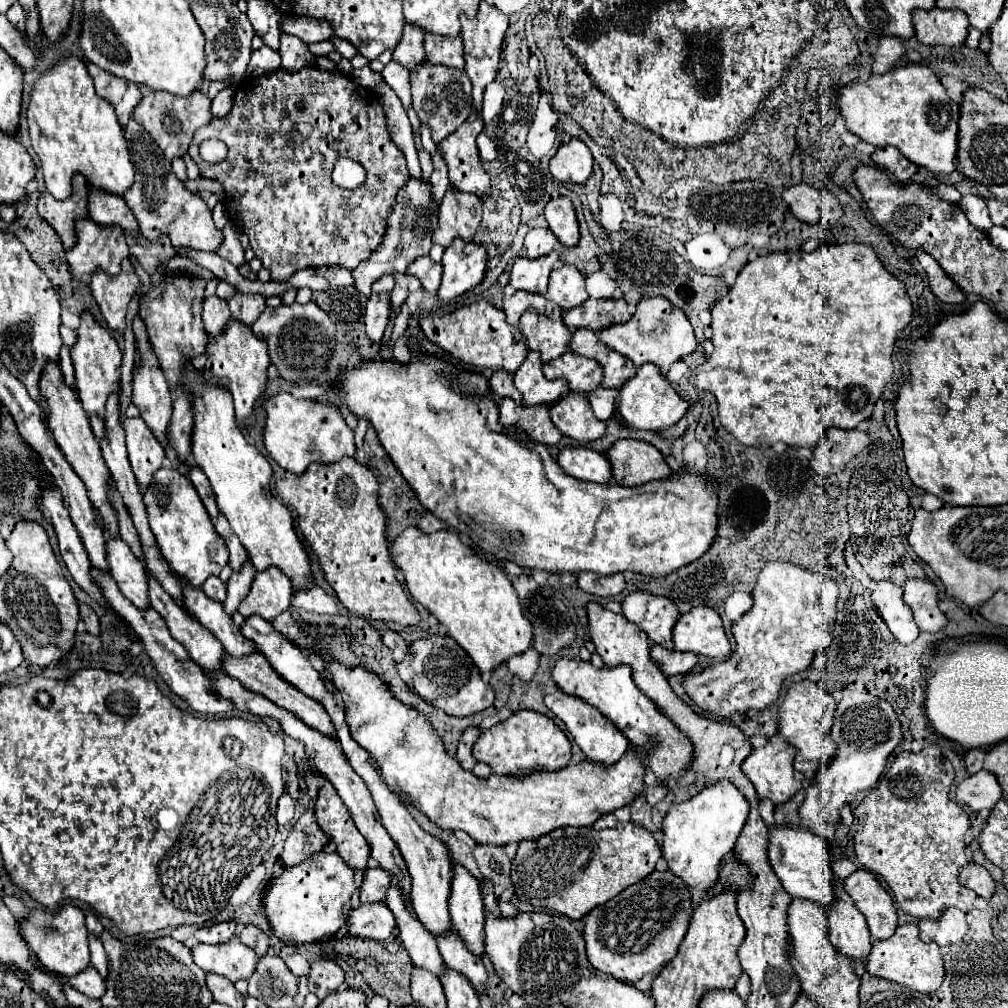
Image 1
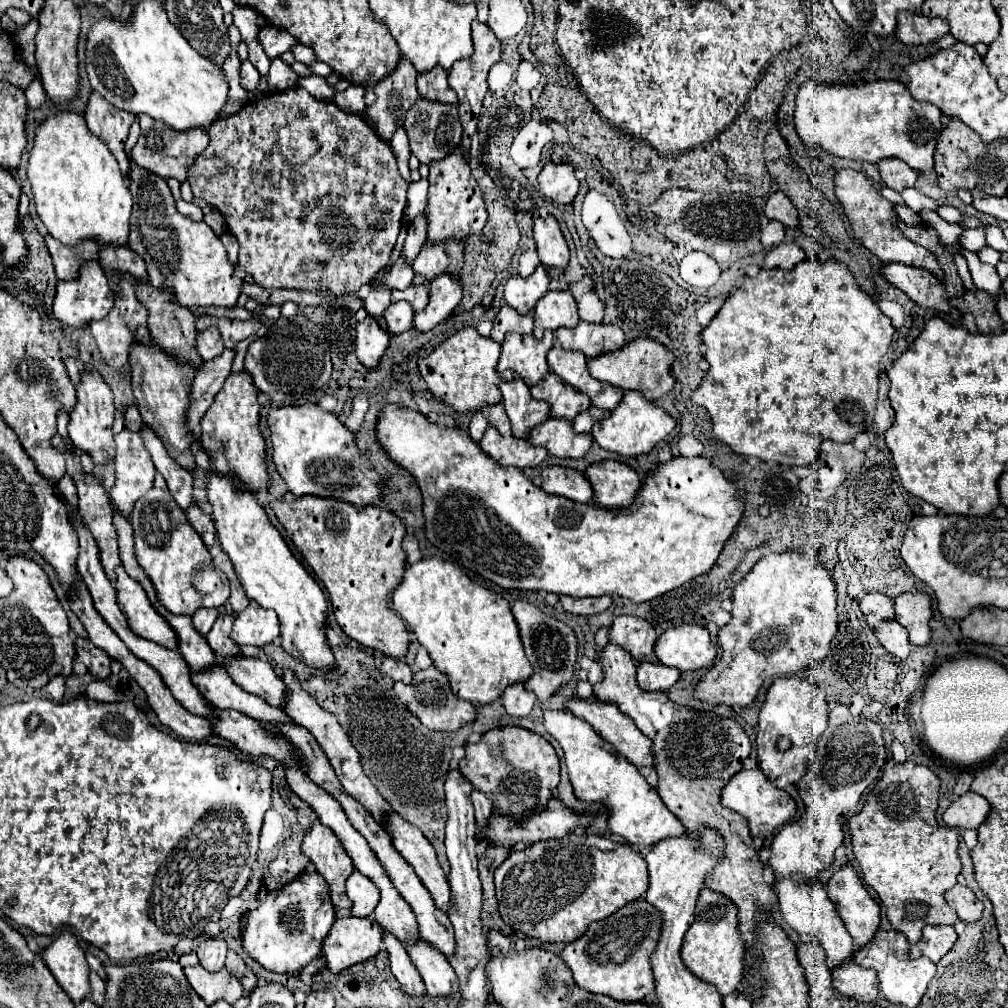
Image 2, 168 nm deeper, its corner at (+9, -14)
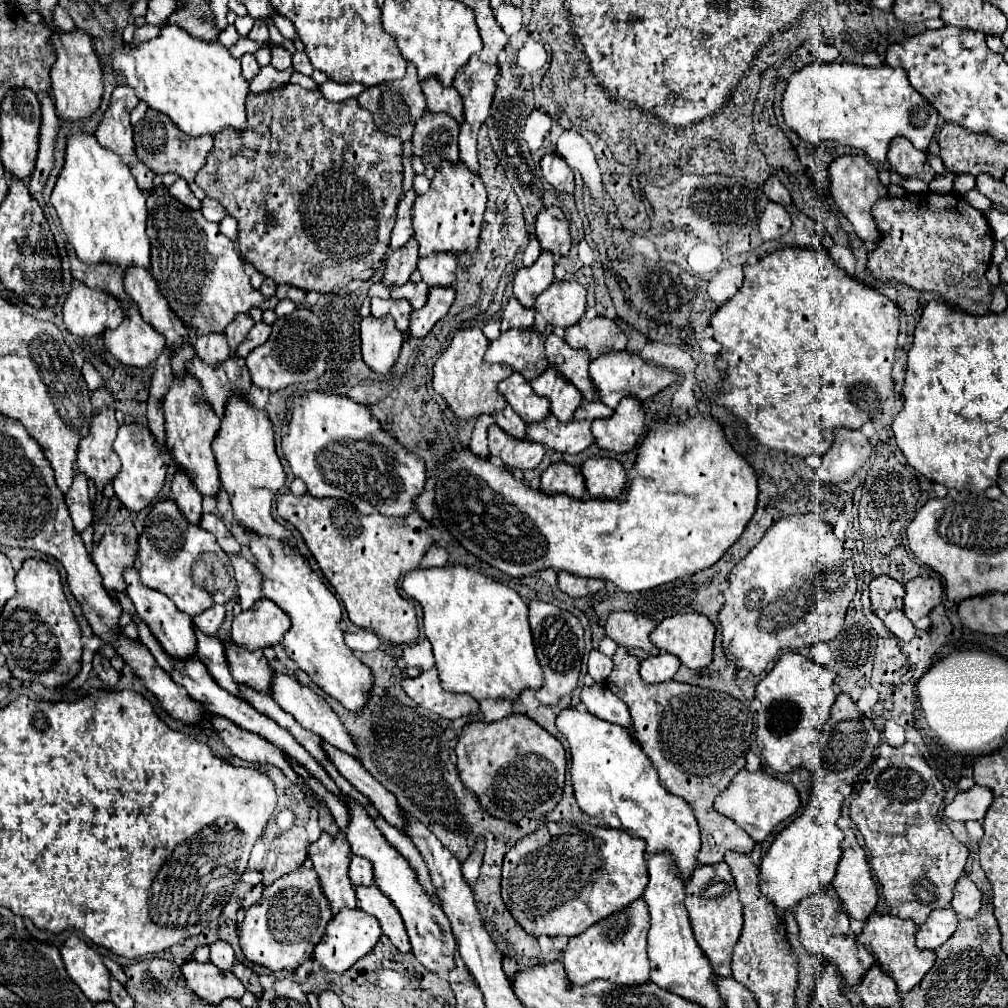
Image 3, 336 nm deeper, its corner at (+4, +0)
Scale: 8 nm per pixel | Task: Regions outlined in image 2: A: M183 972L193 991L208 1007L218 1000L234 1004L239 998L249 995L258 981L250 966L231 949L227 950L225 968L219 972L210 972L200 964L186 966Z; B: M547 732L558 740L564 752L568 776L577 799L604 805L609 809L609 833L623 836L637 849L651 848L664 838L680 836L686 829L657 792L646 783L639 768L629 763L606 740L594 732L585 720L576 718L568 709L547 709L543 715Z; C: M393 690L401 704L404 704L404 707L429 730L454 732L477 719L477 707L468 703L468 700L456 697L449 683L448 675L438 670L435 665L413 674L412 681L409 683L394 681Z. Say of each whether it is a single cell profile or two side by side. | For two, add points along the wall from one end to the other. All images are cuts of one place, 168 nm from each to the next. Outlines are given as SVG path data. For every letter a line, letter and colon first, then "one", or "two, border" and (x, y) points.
A: two, border (225, 966), (239, 980), (245, 995)
B: one
C: one

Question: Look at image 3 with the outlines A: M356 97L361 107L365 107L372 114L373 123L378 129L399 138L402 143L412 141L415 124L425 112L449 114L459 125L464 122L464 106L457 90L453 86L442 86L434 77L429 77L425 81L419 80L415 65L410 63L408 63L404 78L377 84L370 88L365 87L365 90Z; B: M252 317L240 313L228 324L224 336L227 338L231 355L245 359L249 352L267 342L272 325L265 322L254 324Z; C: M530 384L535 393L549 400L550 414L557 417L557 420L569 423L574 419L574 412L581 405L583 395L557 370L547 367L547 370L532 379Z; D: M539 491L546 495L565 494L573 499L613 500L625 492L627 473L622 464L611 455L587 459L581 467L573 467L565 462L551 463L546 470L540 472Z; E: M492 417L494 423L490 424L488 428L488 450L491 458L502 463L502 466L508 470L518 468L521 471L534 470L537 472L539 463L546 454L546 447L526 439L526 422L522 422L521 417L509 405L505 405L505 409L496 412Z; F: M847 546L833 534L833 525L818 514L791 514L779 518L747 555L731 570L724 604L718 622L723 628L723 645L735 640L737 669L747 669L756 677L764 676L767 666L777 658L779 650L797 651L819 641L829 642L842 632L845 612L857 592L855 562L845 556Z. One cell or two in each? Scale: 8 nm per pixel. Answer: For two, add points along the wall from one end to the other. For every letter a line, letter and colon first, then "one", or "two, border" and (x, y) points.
A: two, border (422, 81), (420, 87), (428, 111)
B: two, border (254, 324), (236, 348), (235, 355)
C: one
D: two, border (580, 467), (584, 482), (587, 497)
E: two, border (494, 423), (512, 437), (525, 439)
F: one

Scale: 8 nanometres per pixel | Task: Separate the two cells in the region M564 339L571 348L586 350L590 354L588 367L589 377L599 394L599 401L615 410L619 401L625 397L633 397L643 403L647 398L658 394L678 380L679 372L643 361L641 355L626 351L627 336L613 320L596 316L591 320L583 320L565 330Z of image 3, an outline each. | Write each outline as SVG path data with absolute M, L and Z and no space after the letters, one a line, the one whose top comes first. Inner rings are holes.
M596 316L565 330L564 339L571 348L586 350L590 359L612 351L626 350L627 336L613 320Z
M626 350L612 351L590 359L588 371L599 394L599 401L612 410L615 410L619 401L625 397L633 397L643 403L678 380L680 375L679 372L643 361L640 354L631 354Z

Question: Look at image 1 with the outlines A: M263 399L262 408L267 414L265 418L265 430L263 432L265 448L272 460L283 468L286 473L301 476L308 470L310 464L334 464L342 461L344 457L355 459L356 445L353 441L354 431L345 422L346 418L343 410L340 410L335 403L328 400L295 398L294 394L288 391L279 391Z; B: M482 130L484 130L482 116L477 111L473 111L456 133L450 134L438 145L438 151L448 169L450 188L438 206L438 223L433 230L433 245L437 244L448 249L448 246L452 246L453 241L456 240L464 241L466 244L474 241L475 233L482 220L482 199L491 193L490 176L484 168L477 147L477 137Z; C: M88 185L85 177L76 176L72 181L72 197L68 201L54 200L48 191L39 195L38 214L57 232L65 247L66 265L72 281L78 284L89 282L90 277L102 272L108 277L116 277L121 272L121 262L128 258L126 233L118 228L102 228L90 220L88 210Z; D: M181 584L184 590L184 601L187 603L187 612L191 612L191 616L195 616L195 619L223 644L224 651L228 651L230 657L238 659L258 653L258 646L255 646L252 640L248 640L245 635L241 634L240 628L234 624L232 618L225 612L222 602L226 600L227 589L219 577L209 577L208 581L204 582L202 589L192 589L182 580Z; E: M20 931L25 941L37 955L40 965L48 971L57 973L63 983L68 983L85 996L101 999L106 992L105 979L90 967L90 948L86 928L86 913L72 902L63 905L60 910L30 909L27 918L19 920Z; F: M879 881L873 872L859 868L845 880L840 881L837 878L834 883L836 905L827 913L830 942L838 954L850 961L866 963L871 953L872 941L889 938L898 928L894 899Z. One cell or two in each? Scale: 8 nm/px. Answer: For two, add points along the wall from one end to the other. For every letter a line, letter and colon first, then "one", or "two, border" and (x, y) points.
A: one
B: two, border (450, 187), (461, 192), (474, 193), (482, 198)
C: two, border (89, 219), (79, 220), (75, 224), (76, 243), (66, 251)
D: two, border (202, 589), (202, 592), (211, 600), (221, 603)
E: two, border (89, 967), (74, 976), (60, 977)
F: two, border (842, 881), (842, 888), (863, 916), (872, 940)

